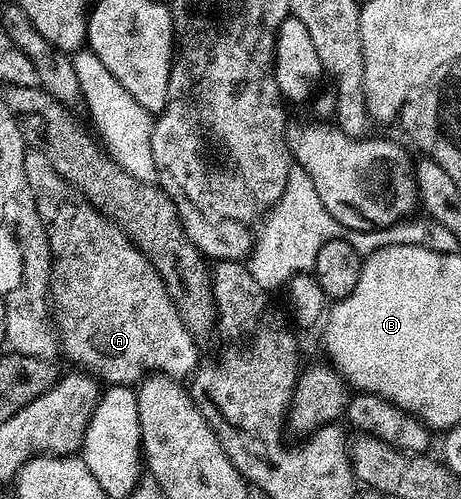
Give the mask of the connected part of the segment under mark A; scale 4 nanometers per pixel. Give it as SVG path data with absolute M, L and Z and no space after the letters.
M29 149L26 180L30 180L30 192L34 192L34 204L52 249L50 302L54 307L54 325L62 354L77 362L81 371L113 386L132 386L149 372L169 374L177 380L187 379L198 365L198 342L180 318L166 284L152 267L151 260L125 236L120 227L97 212L65 178L58 176L42 152Z

